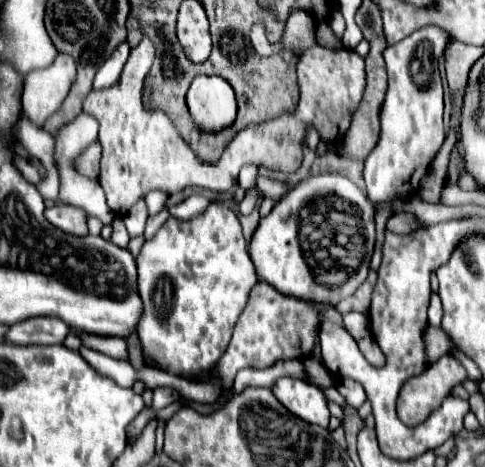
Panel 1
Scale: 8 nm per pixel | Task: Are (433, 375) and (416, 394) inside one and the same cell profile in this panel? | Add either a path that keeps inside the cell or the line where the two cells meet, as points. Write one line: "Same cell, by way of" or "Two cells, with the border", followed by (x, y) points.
Same cell, by way of (421, 382)

